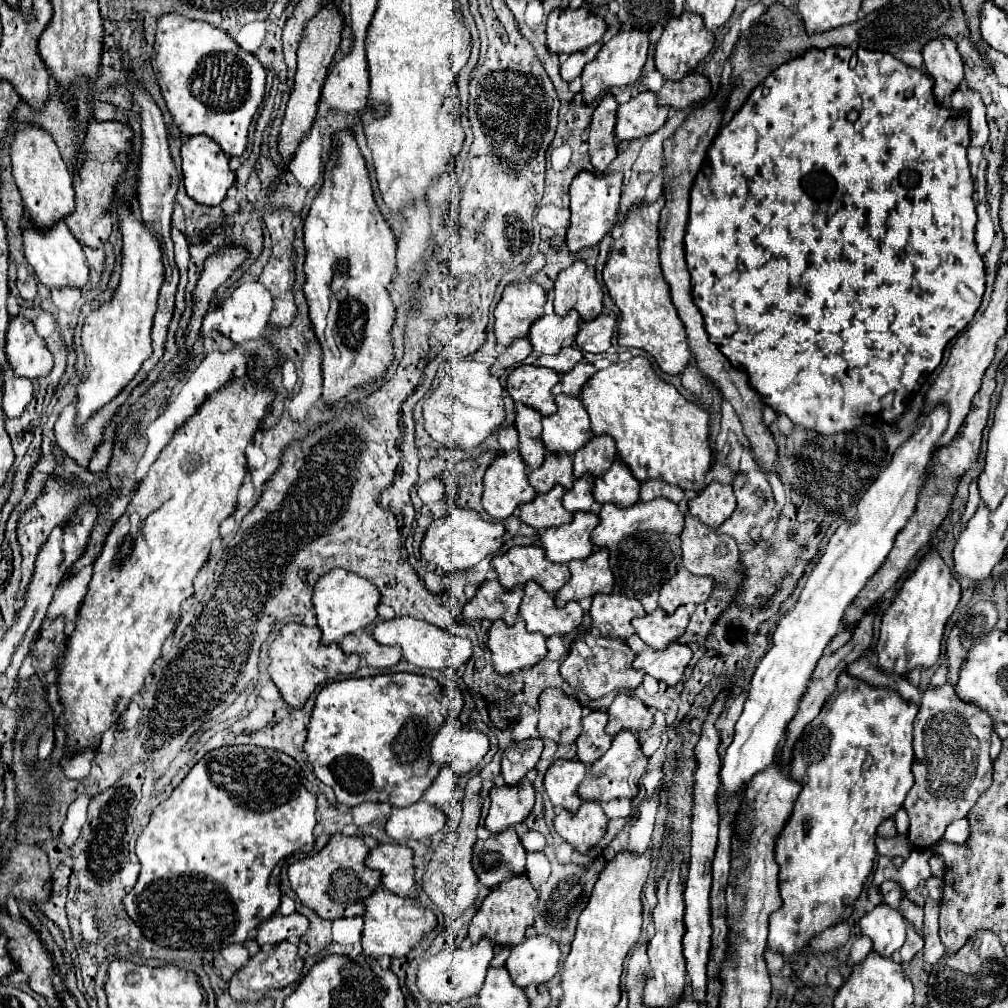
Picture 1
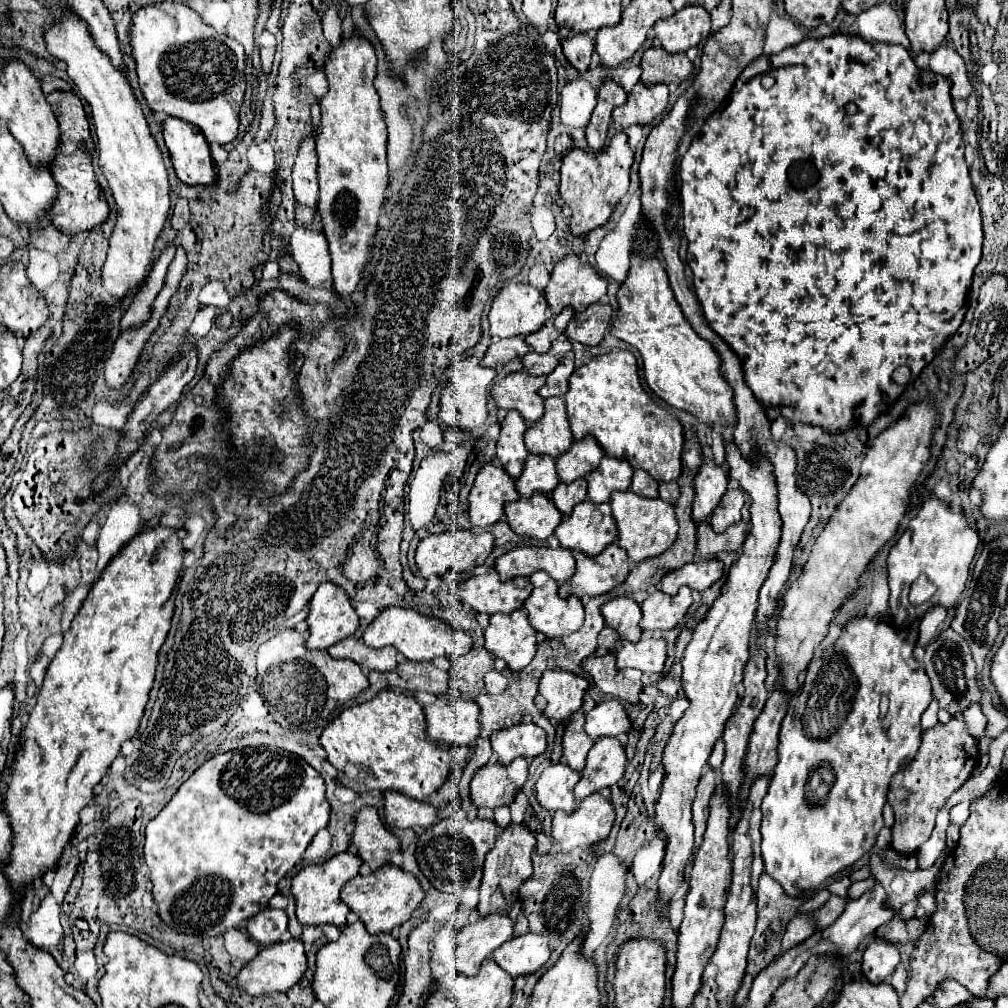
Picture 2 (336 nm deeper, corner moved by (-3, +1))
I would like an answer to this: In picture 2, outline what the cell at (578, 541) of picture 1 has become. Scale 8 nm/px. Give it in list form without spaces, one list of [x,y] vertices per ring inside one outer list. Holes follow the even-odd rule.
[[[578,503],[570,517],[558,525],[556,537],[560,539],[560,547],[570,549],[572,553],[598,555],[606,545],[618,539],[618,527],[610,503]]]

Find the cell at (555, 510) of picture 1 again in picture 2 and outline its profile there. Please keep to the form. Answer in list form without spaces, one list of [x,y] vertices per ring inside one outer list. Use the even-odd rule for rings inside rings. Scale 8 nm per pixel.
[[[534,493],[530,499],[506,503],[504,513],[514,533],[536,537],[540,541],[548,539],[562,521],[562,515],[554,507],[552,499],[544,493]]]

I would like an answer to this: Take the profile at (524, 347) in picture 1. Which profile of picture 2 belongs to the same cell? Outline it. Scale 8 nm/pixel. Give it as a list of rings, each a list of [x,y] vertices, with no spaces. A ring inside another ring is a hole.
[[[522,337],[512,339],[496,339],[490,343],[484,359],[480,361],[484,367],[502,367],[514,357],[524,357],[530,351],[526,341]]]

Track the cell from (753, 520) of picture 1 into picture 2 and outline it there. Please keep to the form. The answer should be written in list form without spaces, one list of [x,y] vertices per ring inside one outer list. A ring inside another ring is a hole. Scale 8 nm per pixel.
[[[728,489],[720,501],[720,505],[714,509],[710,517],[710,525],[716,533],[726,531],[732,523],[738,523],[742,519],[740,511],[744,505],[744,491],[742,489]]]

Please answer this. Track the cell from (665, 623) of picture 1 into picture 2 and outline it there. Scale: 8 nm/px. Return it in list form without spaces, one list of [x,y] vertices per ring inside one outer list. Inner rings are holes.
[[[682,587],[674,597],[656,591],[646,597],[642,607],[642,629],[674,629],[682,617],[686,615],[688,607],[692,605],[692,591]]]

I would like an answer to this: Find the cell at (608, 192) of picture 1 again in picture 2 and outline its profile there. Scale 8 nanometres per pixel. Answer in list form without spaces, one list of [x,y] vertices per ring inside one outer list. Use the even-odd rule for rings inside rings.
[[[618,131],[612,137],[610,145],[598,153],[586,153],[574,147],[562,157],[558,189],[564,203],[572,209],[572,219],[570,219],[572,235],[584,235],[596,227],[602,227],[610,219],[614,207],[628,191],[632,161],[634,161],[634,151],[630,149],[624,131]]]

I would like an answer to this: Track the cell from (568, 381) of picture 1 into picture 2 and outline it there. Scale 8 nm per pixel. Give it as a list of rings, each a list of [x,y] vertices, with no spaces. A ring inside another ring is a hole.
[[[564,357],[558,363],[558,367],[546,377],[546,383],[544,383],[544,387],[538,389],[538,395],[542,399],[554,397],[554,395],[556,397],[564,397],[566,391],[568,391],[568,379],[570,379],[572,371],[574,371],[574,359],[572,357]]]

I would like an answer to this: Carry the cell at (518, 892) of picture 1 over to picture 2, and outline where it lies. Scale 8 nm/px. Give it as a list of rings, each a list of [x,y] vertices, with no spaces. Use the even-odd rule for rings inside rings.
[[[510,823],[508,829],[504,829],[498,835],[498,841],[490,849],[490,853],[486,853],[486,861],[484,861],[484,877],[482,877],[482,885],[480,885],[480,903],[478,903],[482,917],[486,917],[492,911],[508,913],[508,907],[518,899],[520,885],[532,875],[530,855],[532,855],[534,847],[536,847],[536,837],[524,823],[520,823],[520,825]]]

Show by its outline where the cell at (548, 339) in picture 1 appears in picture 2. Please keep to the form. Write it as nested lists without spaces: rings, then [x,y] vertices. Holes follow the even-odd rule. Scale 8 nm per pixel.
[[[548,319],[542,329],[526,335],[524,339],[526,339],[526,343],[528,343],[534,351],[538,351],[538,353],[548,353],[550,343],[552,343],[554,339],[558,339],[558,335],[560,335],[560,331],[554,327],[554,321]]]

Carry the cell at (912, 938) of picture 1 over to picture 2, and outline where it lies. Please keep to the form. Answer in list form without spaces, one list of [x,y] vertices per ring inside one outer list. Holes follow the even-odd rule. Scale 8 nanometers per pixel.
[[[904,961],[904,963],[900,963],[900,965],[896,967],[896,971],[894,971],[892,979],[890,979],[890,985],[894,987],[894,991],[896,991],[898,995],[902,995],[902,993],[906,991],[906,983],[908,983],[908,963]]]

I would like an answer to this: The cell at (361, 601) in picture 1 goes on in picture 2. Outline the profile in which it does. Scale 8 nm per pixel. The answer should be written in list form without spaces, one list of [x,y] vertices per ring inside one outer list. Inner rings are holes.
[[[322,583],[310,599],[306,623],[310,631],[306,647],[324,651],[356,631],[358,615],[338,585]]]

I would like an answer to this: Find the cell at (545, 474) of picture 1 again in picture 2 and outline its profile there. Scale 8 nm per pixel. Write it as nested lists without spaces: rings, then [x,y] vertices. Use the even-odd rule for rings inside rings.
[[[528,455],[522,475],[516,479],[516,491],[522,497],[532,497],[532,493],[552,493],[558,483],[552,457]]]

